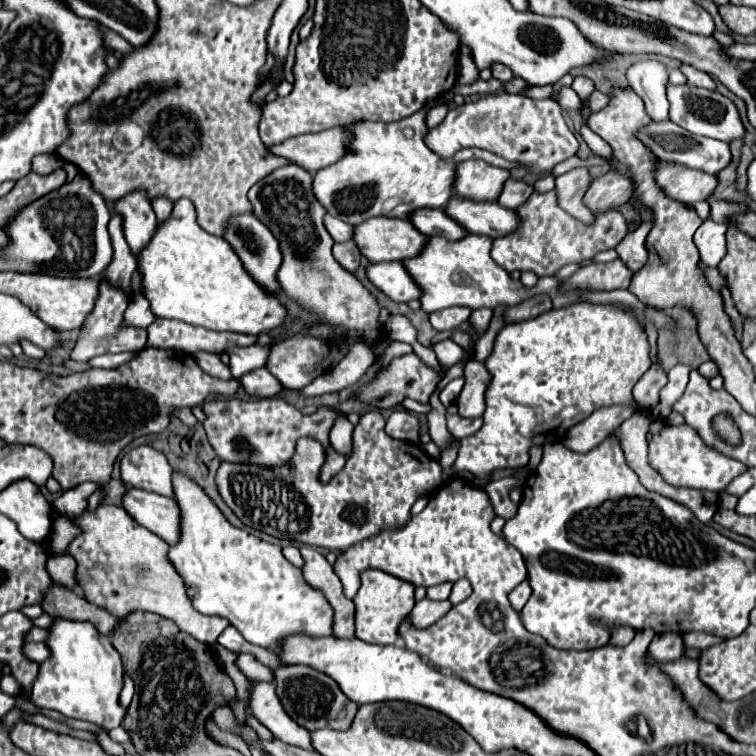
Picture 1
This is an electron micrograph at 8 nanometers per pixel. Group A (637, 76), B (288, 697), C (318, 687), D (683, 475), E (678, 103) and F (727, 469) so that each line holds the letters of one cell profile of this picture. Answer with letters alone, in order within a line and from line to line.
A
B C
D F
E

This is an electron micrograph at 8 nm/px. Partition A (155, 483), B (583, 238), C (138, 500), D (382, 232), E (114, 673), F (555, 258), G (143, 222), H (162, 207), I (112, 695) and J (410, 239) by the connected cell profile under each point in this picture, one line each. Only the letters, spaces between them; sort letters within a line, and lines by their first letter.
A
B F
C
D J
E I
G
H

